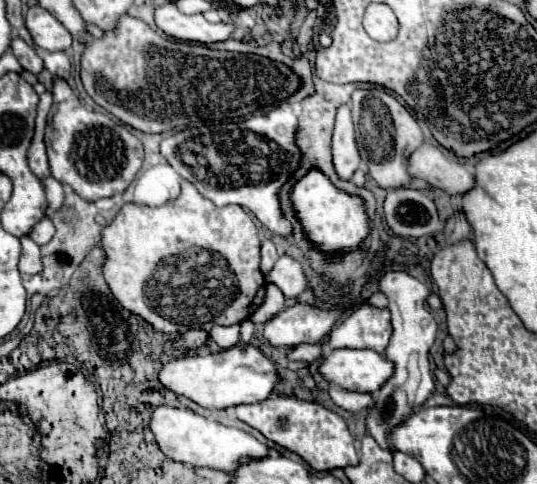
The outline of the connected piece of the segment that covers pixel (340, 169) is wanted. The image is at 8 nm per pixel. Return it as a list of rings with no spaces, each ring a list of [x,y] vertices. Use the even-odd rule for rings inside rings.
[[[341,105],[335,117],[333,131],[333,165],[341,179],[349,179],[361,163],[361,155],[355,143],[355,127],[349,105]]]

